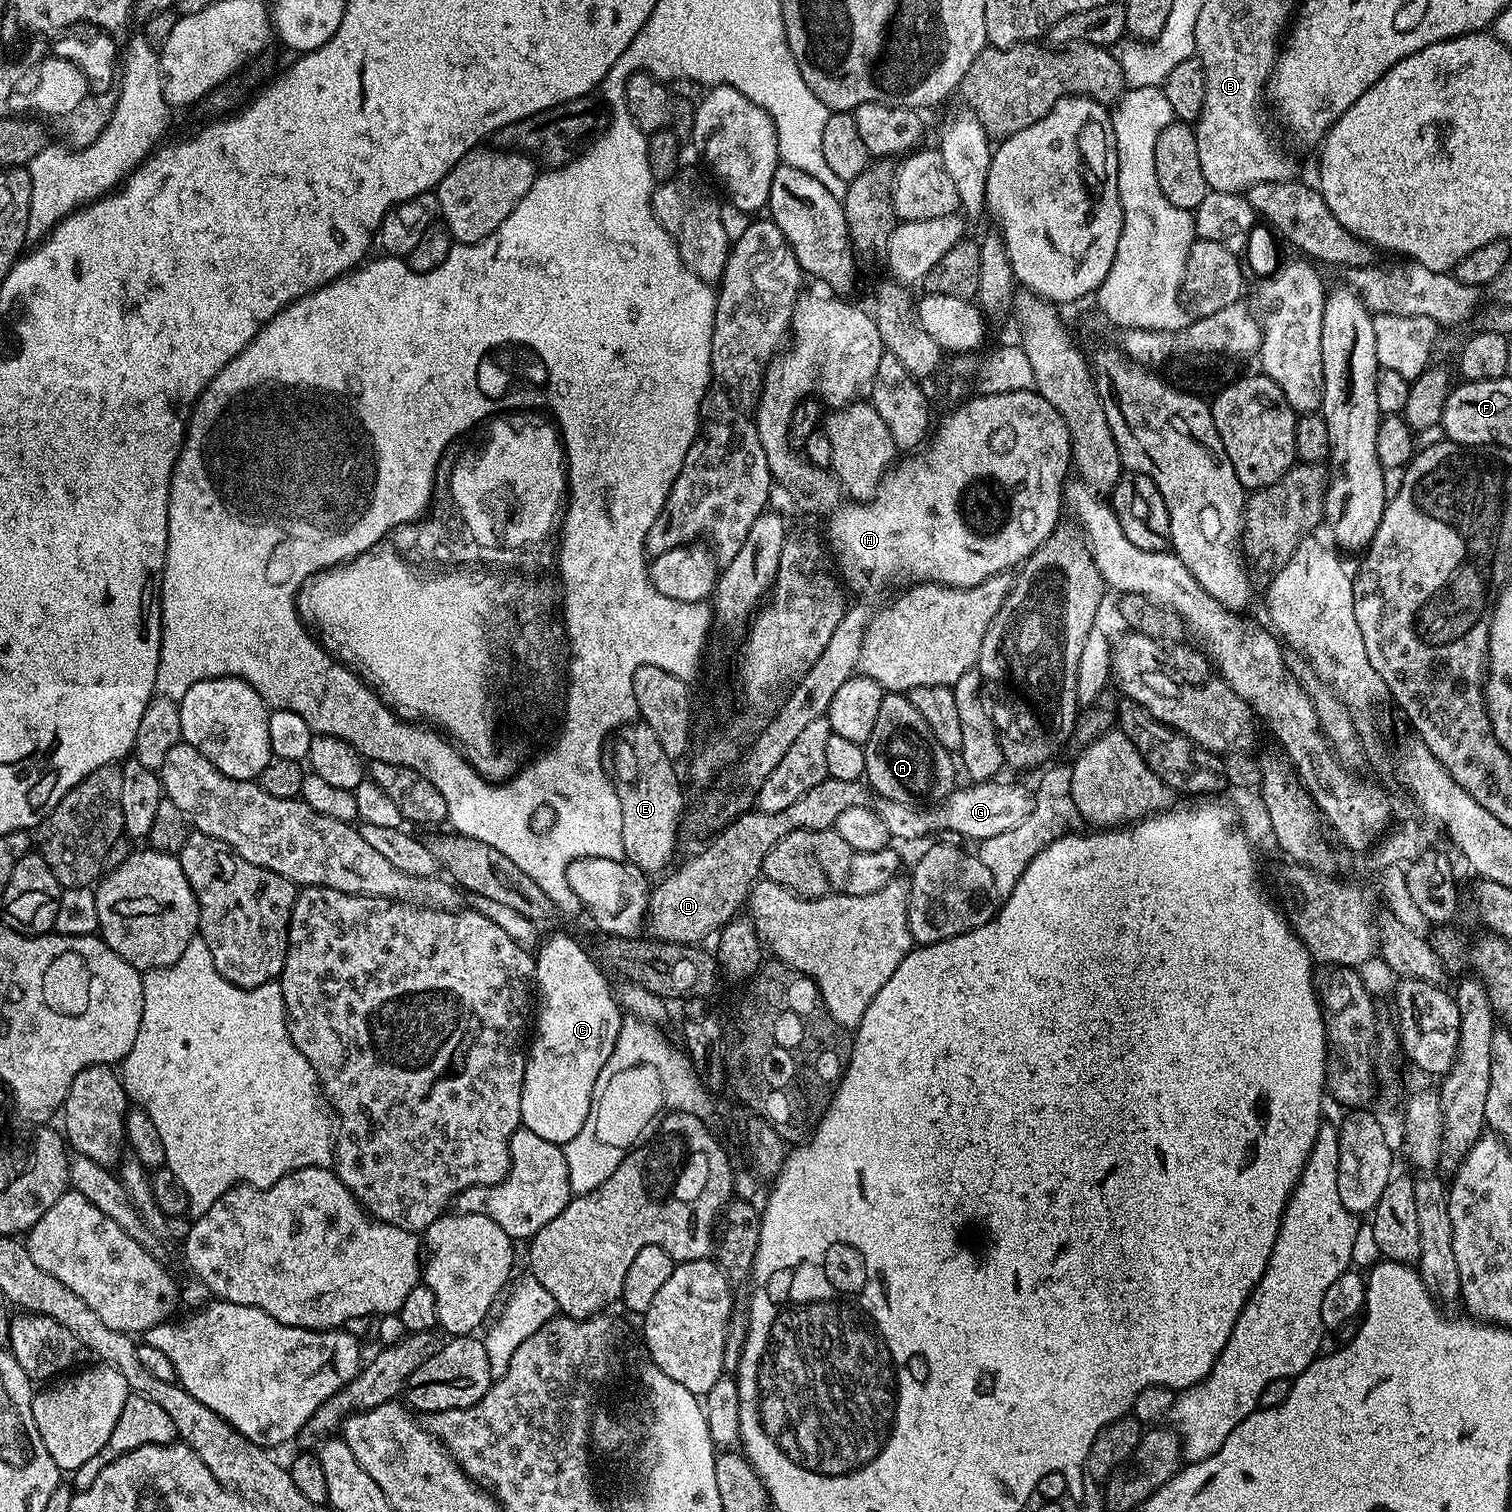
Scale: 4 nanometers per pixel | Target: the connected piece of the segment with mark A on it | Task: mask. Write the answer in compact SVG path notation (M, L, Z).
M889 692L884 695L882 707L878 710L878 718L874 722L874 730L863 746L866 754L864 776L871 791L877 797L905 802L943 802L957 787L958 764L953 753L946 751L942 742L938 742L938 738L934 738L930 726L926 726L926 718L922 718L922 714L918 714L918 710L914 710L914 706L903 692Z

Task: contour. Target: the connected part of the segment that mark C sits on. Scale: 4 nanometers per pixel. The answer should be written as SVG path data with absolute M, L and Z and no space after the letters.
M562 932L554 933L548 941L545 939L539 945L534 959L534 984L538 989L538 1000L540 996L540 1013L534 1016L536 1041L533 1044L531 1041L524 1062L520 1122L523 1127L538 1134L538 1138L563 1146L574 1138L574 1134L578 1134L578 1130L582 1130L582 1122L586 1122L586 1114L590 1114L594 1082L598 1074L602 1074L602 1066L606 1066L606 1058L614 1054L614 1046L618 1042L622 1009L613 985L608 985L604 977L605 969L600 969L572 937Z

